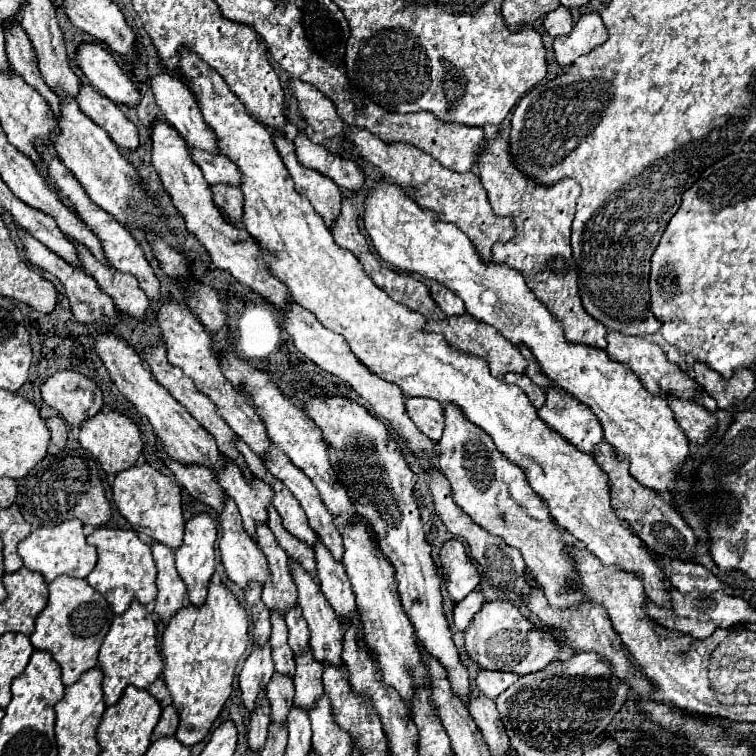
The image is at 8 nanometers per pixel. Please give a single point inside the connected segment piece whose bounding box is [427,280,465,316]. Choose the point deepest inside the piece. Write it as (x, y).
(447, 300)

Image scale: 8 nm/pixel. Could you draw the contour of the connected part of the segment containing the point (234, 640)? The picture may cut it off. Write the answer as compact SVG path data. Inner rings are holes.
M215 582L209 584L209 594L203 606L183 606L167 622L161 650L161 656L165 660L163 674L173 696L173 706L181 718L175 734L181 744L193 746L201 742L225 706L233 690L231 684L237 660L247 648L247 628L249 616L245 608L239 604L233 592Z

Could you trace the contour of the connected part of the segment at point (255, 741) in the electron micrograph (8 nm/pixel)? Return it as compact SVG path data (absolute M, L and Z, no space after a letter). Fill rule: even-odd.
M259 698L255 712L251 714L251 724L249 724L249 748L251 752L261 752L265 742L267 742L267 734L269 734L269 724L271 724L271 708L267 698Z

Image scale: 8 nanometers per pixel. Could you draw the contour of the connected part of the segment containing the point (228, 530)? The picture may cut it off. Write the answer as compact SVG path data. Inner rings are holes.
M227 498L225 502L225 510L221 512L221 540L219 540L219 550L221 550L221 560L223 560L223 566L227 570L227 576L239 584L239 588L249 588L251 582L267 582L271 578L271 570L269 570L269 564L265 560L265 554L259 550L257 542L243 530L243 524L241 524L241 514L235 506L235 502L231 498Z

